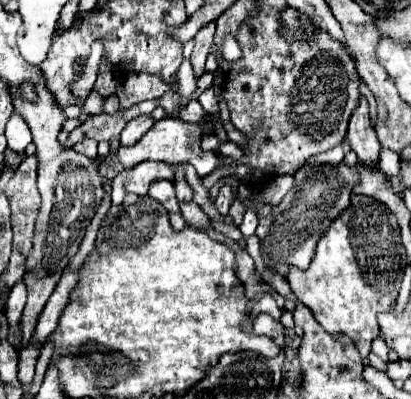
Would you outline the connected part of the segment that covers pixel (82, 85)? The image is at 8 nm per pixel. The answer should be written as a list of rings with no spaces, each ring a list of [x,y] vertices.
[[[95,40],[95,42],[91,44],[91,54],[89,54],[89,58],[87,58],[83,76],[81,76],[77,82],[71,84],[71,94],[75,96],[79,108],[83,108],[87,96],[89,96],[91,90],[93,90],[93,84],[95,84],[95,78],[97,78],[97,70],[99,70],[101,56],[103,56],[103,44],[101,44],[101,40]]]

